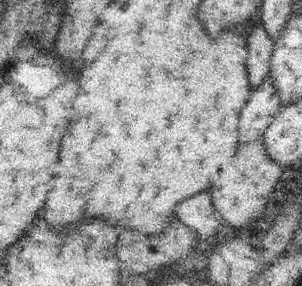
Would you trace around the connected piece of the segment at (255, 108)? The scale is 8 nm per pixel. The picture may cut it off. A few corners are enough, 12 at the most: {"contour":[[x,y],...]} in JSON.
{"contour":[[268,73],[239,118],[239,137],[262,140],[280,107]]}

